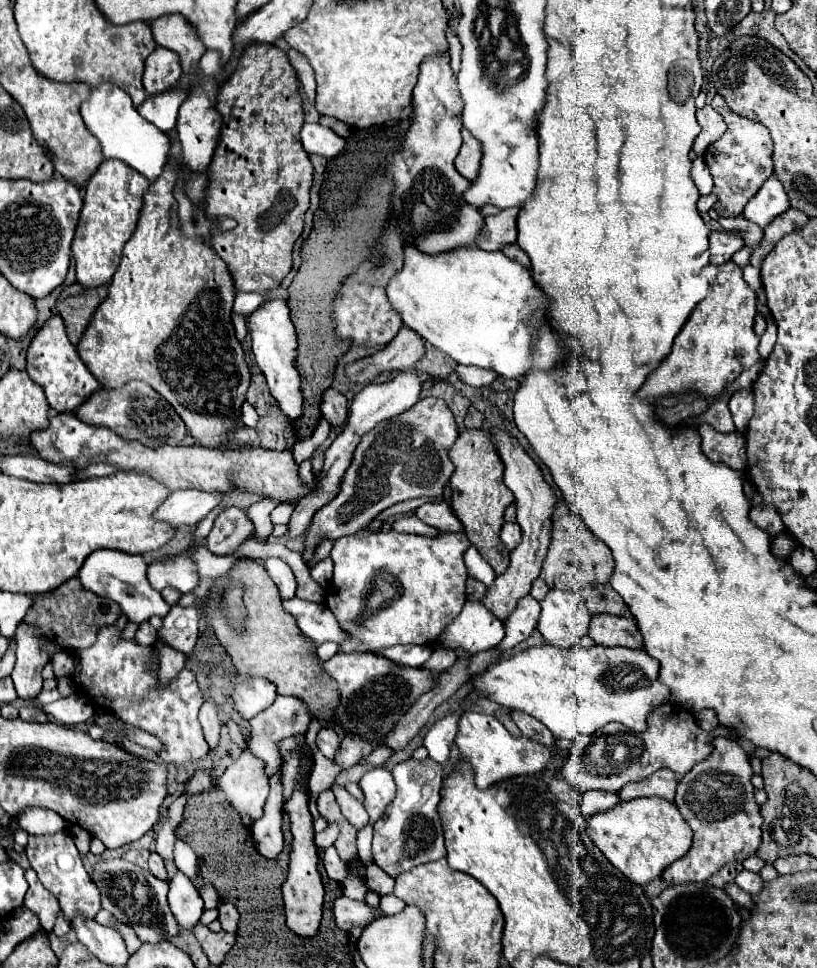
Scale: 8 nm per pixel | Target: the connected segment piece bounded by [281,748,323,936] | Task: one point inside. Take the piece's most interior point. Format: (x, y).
(302, 890)

